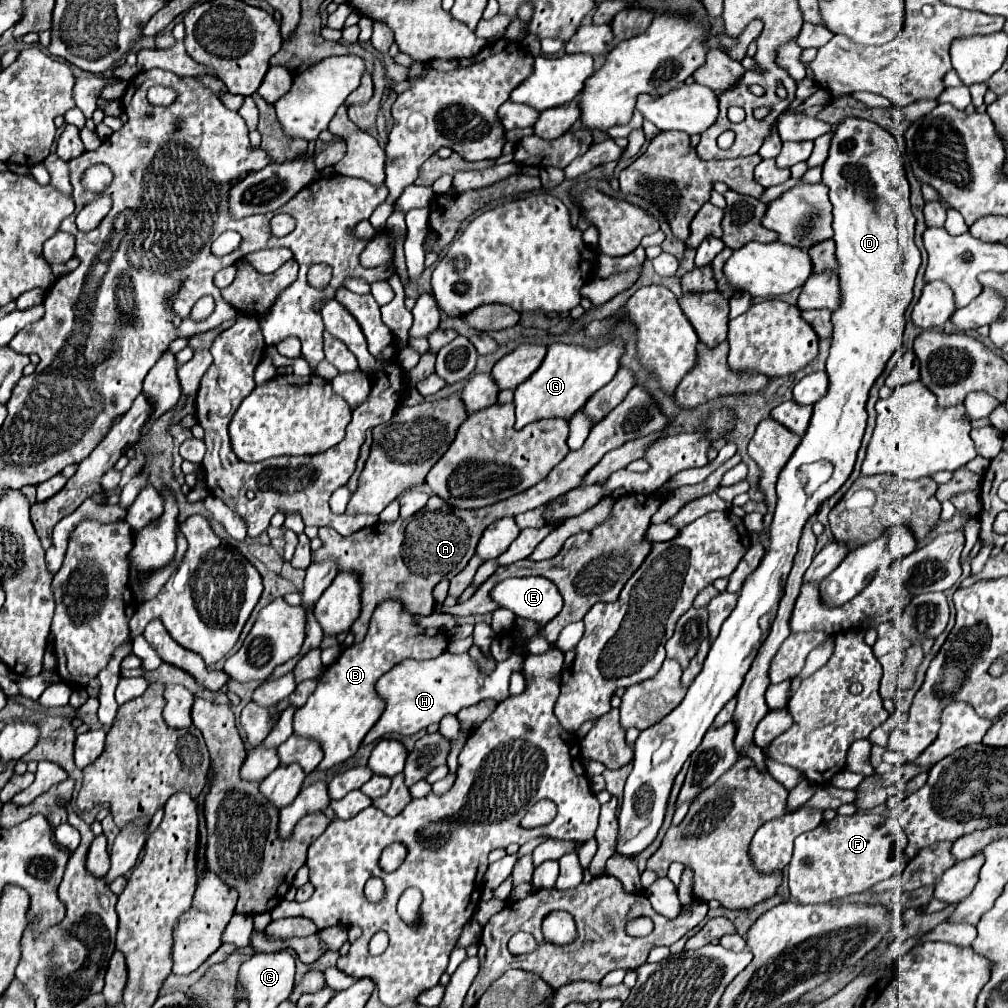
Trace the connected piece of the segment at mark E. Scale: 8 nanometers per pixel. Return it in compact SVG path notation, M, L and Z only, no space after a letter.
M512 577L492 591L494 601L516 613L516 617L546 625L562 611L562 595L546 577Z

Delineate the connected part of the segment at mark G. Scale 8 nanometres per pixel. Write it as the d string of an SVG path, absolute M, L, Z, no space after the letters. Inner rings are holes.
M614 337L600 347L588 349L576 343L552 343L548 345L548 353L536 373L526 379L514 395L516 403L516 429L524 425L548 417L570 419L574 411L578 411L602 385L606 385L618 371L620 359L626 351L626 341L622 337Z

